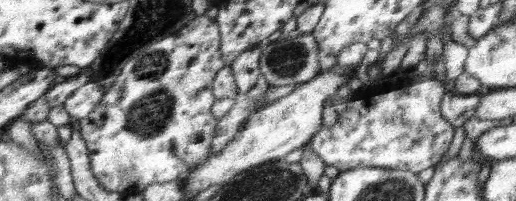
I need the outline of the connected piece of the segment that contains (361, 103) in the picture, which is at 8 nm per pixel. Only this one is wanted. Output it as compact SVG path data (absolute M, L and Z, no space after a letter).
M419 80L408 87L384 90L383 92L367 92L361 90L354 101L349 102L351 108L339 115L339 119L331 129L320 128L314 138L306 144L326 165L337 167L340 172L350 171L357 167L401 168L415 172L427 170L435 166L441 156L447 152L455 128L442 116L442 98L448 93L447 82L435 80Z

